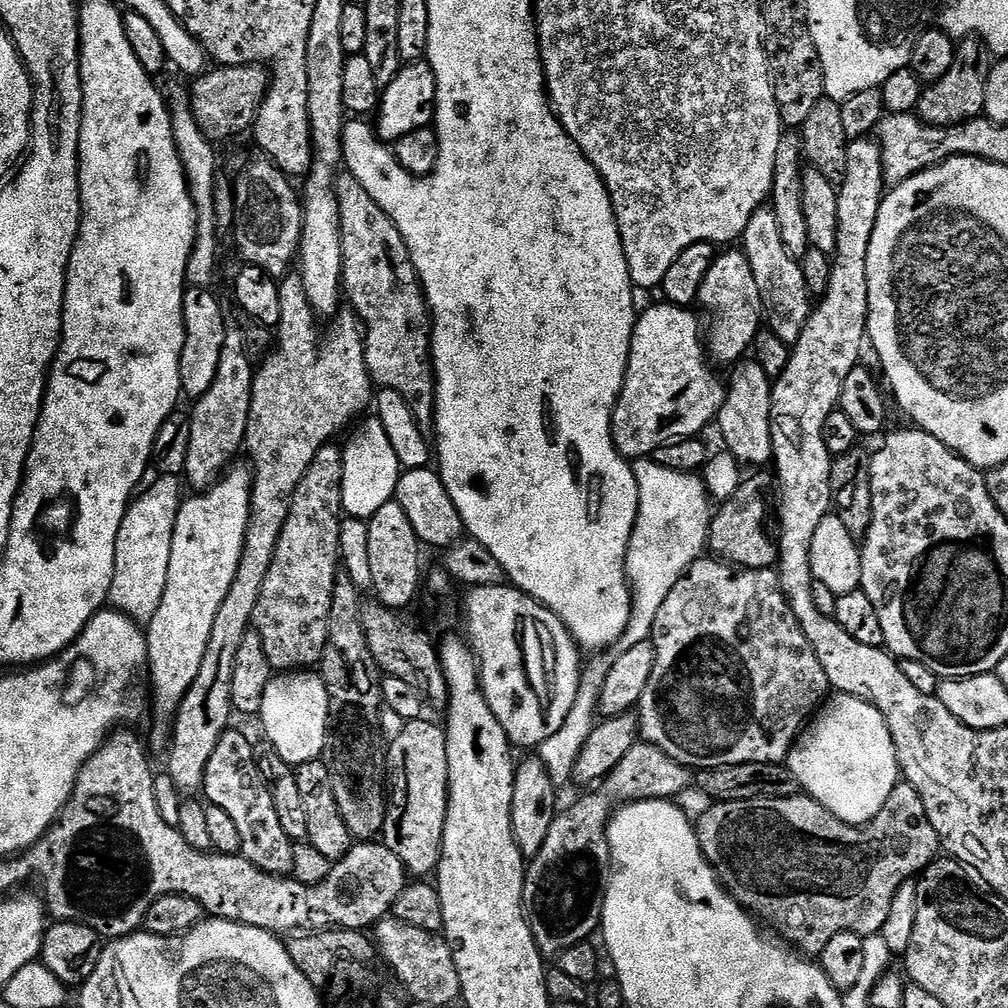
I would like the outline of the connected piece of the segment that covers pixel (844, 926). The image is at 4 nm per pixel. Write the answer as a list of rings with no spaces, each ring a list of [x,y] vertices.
[[[906,782],[897,783],[890,798],[886,798],[886,806],[878,810],[878,814],[868,824],[855,825],[842,822],[826,806],[819,804],[813,796],[797,794],[790,798],[762,798],[761,800],[747,800],[746,802],[716,802],[713,803],[700,820],[695,821],[696,837],[700,843],[702,854],[710,864],[724,890],[729,893],[749,914],[757,921],[763,922],[779,939],[787,942],[797,953],[808,958],[819,957],[822,950],[826,950],[826,942],[834,938],[834,934],[853,932],[862,937],[874,936],[880,933],[882,926],[886,926],[886,917],[890,915],[890,905],[894,902],[894,894],[909,882],[915,881],[920,873],[941,855],[942,845],[934,826],[930,826],[930,818],[926,818],[926,808],[918,798],[914,786]]]

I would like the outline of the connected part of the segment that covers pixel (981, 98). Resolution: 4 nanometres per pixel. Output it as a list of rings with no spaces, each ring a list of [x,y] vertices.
[[[964,38],[959,41],[954,66],[938,78],[938,82],[927,85],[920,93],[916,104],[915,115],[926,124],[935,128],[953,128],[956,124],[965,124],[968,120],[977,119],[983,113],[986,102],[986,82],[988,72],[992,69],[988,47],[975,38]]]

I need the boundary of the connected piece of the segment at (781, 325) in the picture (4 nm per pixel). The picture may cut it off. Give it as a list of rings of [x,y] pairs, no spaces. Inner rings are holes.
[[[762,206],[752,215],[750,222],[746,222],[742,250],[750,262],[750,270],[754,270],[758,294],[762,294],[763,323],[767,331],[773,332],[786,345],[796,344],[806,326],[808,315],[812,313],[813,305],[810,303],[806,278],[802,278],[800,261],[795,260],[790,250],[786,250],[783,245],[771,206]]]

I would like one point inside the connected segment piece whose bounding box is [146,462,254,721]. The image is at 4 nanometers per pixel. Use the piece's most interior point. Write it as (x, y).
(209, 537)

